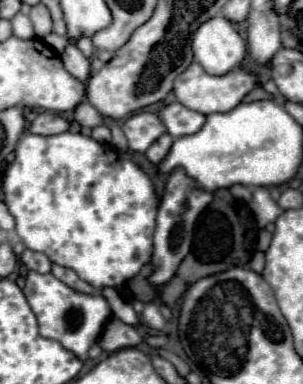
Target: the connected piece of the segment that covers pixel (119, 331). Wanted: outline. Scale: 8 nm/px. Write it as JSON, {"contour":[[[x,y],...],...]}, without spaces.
{"contour":[[[114,317],[114,329],[110,329],[110,333],[102,333],[98,341],[98,345],[104,351],[118,351],[120,347],[138,347],[140,343],[142,343],[140,333],[130,325],[124,325],[116,317]]]}

